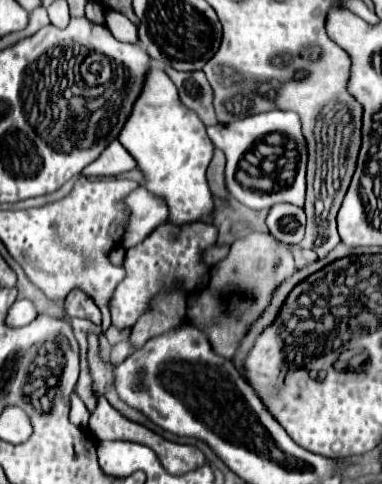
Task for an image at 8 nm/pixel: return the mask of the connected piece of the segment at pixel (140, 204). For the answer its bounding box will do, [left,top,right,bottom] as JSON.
[122,186,168,248]

